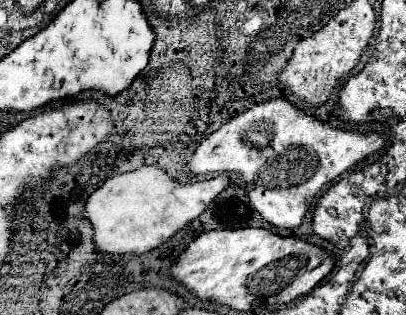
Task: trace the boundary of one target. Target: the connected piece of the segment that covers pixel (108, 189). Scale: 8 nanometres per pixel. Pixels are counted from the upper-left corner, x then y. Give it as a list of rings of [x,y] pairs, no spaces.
[[[141,166],[137,170],[113,176],[97,188],[85,204],[85,216],[91,220],[95,230],[95,248],[115,254],[149,252],[199,218],[229,184],[231,180],[225,174],[195,184],[179,184],[159,166]]]

